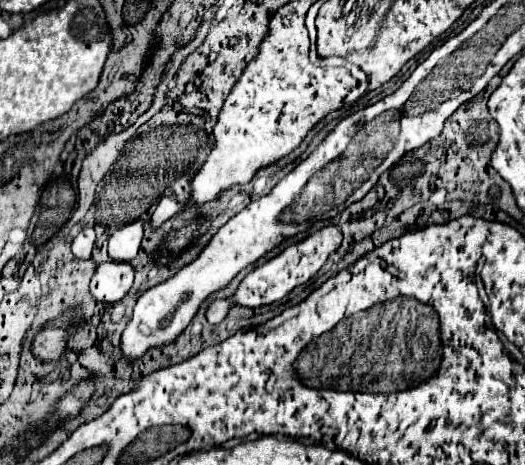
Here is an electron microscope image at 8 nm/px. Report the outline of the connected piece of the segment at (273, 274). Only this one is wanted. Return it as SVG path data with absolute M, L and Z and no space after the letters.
M336 224L324 226L320 230L316 230L314 234L306 236L300 242L288 244L278 256L270 258L266 264L256 266L250 274L244 276L244 280L240 282L240 286L236 288L234 295L228 299L214 300L208 308L206 308L206 318L211 325L221 323L231 306L246 306L246 308L258 308L258 306L266 306L272 302L282 300L286 294L290 294L296 286L306 284L328 260L328 256L332 252L336 252L340 248L342 242L342 230Z

